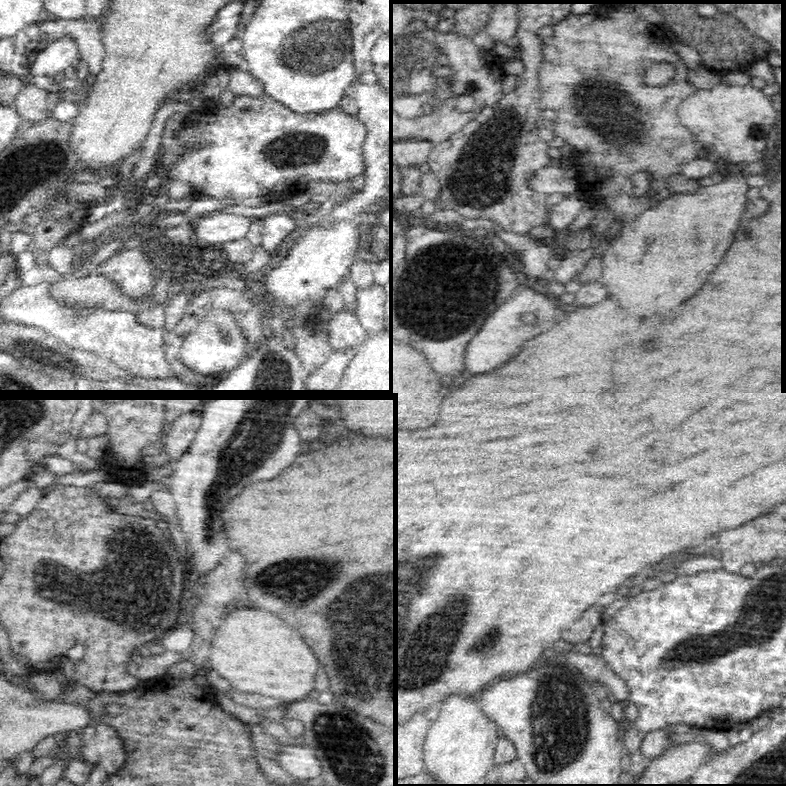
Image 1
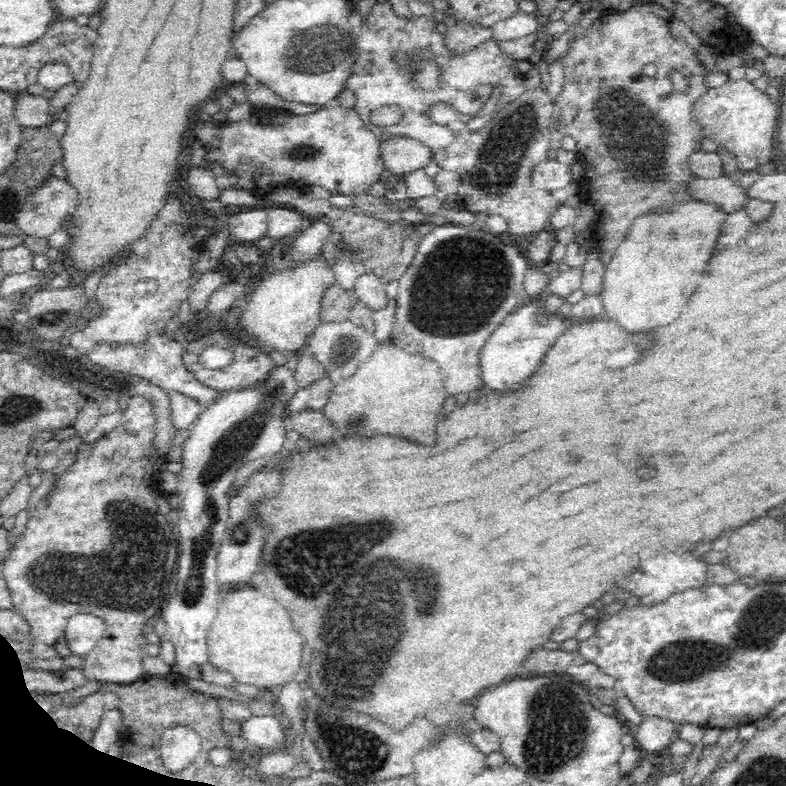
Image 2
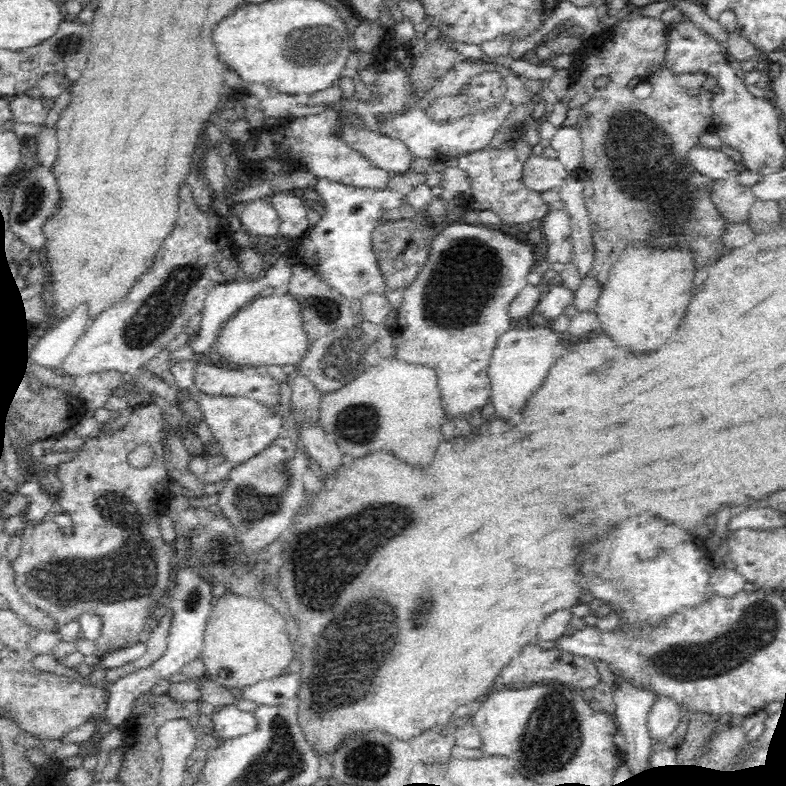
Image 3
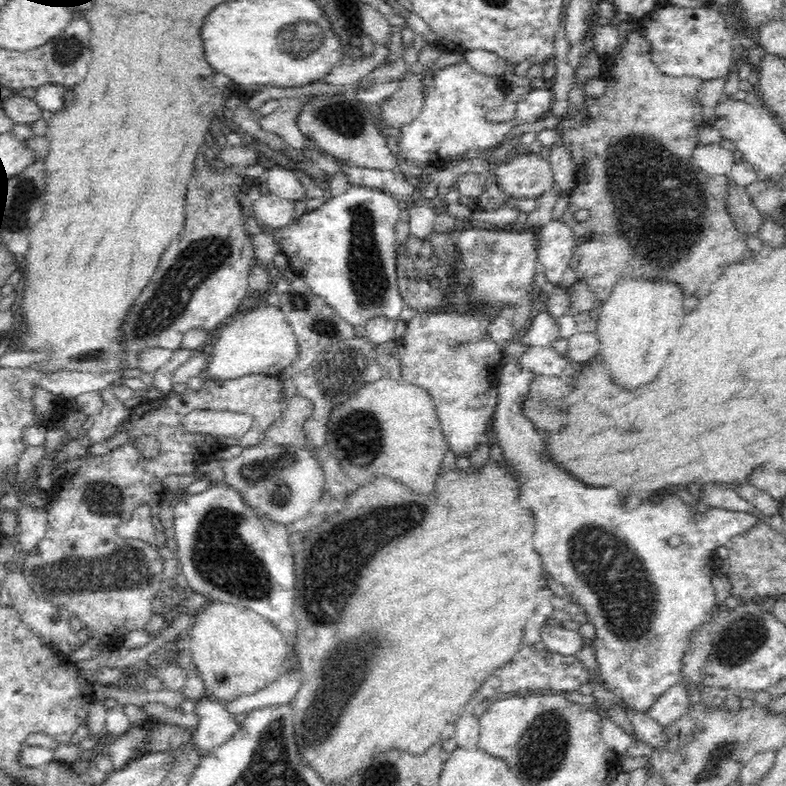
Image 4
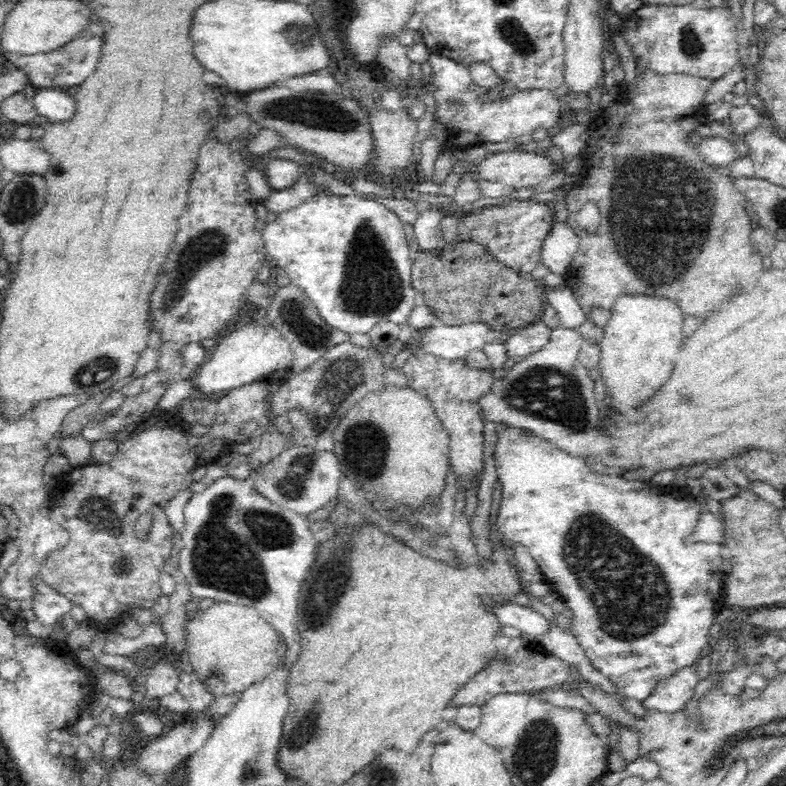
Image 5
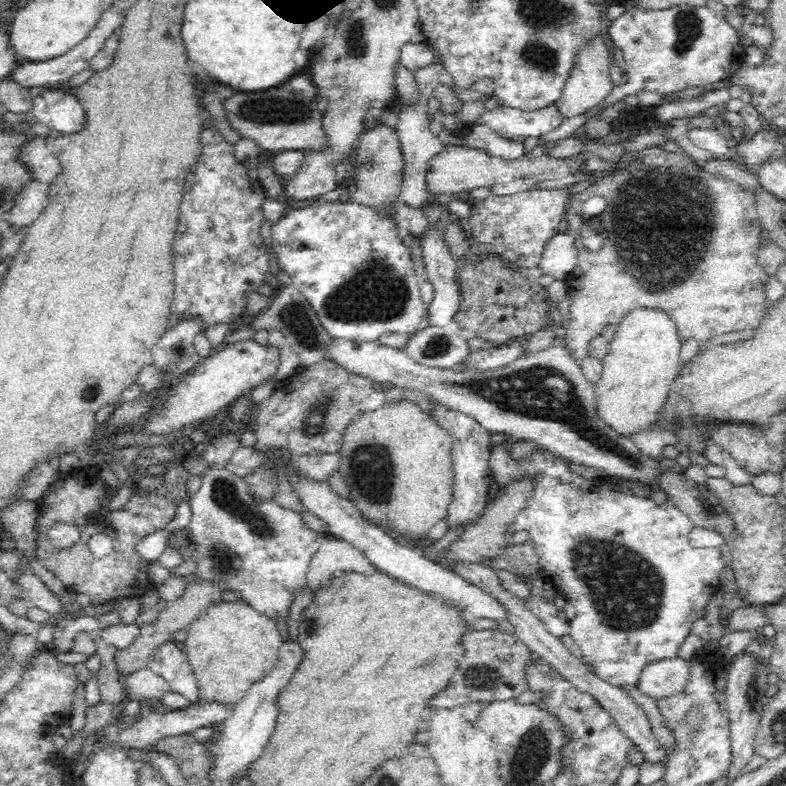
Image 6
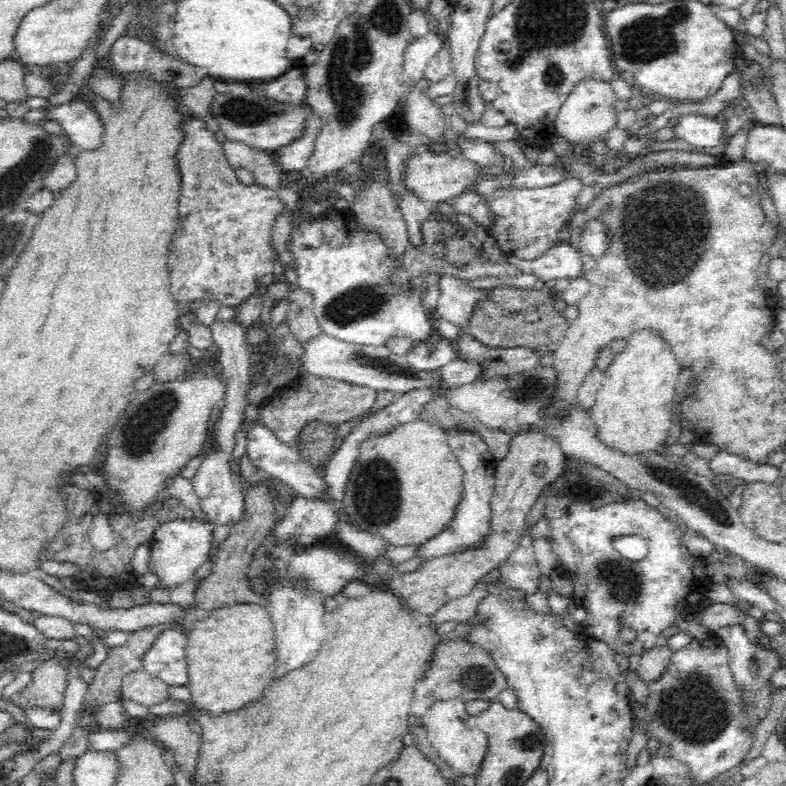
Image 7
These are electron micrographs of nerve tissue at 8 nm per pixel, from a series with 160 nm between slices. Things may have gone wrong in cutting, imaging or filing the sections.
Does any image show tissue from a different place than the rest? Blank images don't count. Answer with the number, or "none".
none

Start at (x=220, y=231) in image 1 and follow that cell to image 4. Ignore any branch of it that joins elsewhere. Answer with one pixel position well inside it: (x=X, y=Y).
(x=272, y=212)

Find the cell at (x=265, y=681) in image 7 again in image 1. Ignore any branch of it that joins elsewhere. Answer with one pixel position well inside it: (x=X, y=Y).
(x=256, y=652)

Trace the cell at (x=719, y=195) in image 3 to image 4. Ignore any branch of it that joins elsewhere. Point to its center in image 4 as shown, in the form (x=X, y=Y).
(x=746, y=219)

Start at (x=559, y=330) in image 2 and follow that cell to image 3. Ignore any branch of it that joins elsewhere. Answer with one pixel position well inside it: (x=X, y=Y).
(x=522, y=355)

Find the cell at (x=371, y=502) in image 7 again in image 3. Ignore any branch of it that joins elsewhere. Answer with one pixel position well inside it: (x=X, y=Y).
(x=395, y=405)

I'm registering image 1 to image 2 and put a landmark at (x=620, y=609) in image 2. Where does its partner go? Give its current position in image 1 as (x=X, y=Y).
(x=619, y=604)

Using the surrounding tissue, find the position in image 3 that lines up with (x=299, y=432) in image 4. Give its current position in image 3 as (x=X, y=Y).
(x=302, y=432)

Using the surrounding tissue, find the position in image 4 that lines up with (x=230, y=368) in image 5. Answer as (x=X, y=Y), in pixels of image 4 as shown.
(x=230, y=367)

